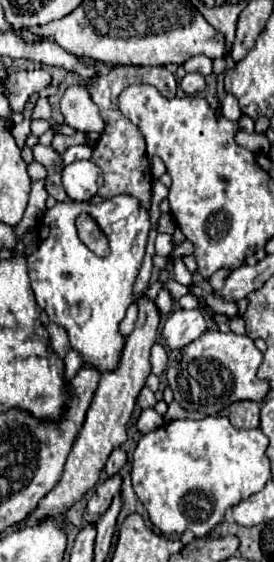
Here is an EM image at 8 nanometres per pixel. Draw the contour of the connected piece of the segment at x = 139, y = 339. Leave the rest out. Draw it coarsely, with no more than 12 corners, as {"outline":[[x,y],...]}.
{"outline":[[138,298],[138,320],[104,372],[62,480],[34,510],[66,514],[126,442],[150,374],[160,312]]}

